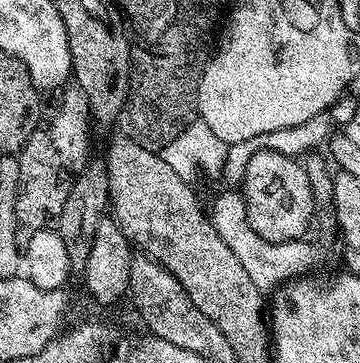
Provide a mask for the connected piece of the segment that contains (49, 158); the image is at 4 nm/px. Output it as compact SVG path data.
M40 130L29 134L29 142L17 153L19 181L17 182L17 218L27 230L51 228L61 218L61 210L69 199L73 183L72 169L57 155L50 131Z

